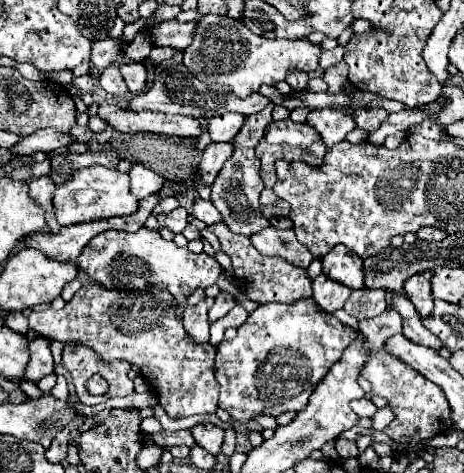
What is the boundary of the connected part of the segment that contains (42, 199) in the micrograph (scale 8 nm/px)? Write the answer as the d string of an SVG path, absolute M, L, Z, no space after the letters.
M39 176L29 180L29 196L45 210L45 220L47 220L47 230L55 232L55 228L61 228L59 222L55 220L53 214L53 182L49 176Z

